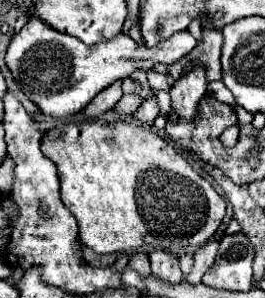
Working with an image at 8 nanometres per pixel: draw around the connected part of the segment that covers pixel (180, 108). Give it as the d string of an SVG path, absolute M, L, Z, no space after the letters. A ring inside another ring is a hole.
M193 65L171 87L171 105L179 117L195 117L199 99L207 91L207 71L203 65Z

